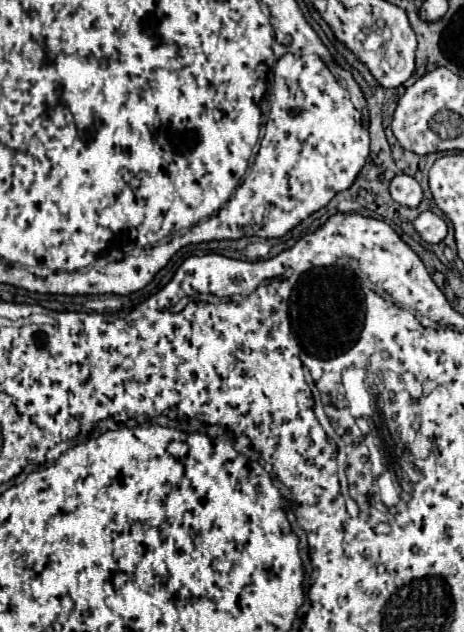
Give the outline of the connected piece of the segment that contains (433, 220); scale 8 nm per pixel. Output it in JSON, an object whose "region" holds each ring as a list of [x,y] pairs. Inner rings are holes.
{"region":[[[423,212],[423,214],[419,214],[419,216],[415,218],[413,226],[415,226],[415,230],[421,234],[421,238],[423,238],[425,242],[429,242],[429,244],[439,244],[439,242],[443,242],[445,236],[447,236],[447,224],[445,224],[439,216],[435,216],[433,212]]]}

